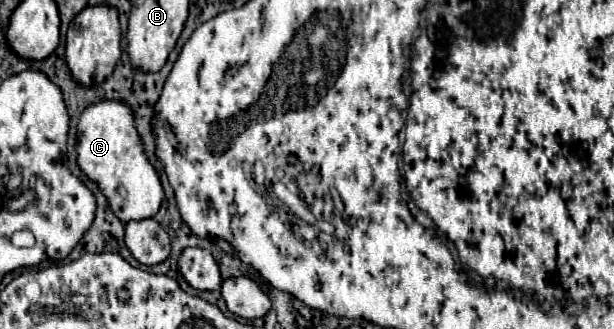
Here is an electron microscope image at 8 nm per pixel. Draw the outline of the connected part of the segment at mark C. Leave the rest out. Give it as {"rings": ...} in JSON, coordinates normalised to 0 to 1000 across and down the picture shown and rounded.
{"rings":[[[169,301],[137,331],[127,374],[127,502],[163,562],[182,641],[199,678],[241,666],[257,647],[267,611],[267,574],[257,556],[261,538],[254,514],[235,465],[235,441],[228,435],[228,410],[218,386],[218,337],[199,301]]]}

